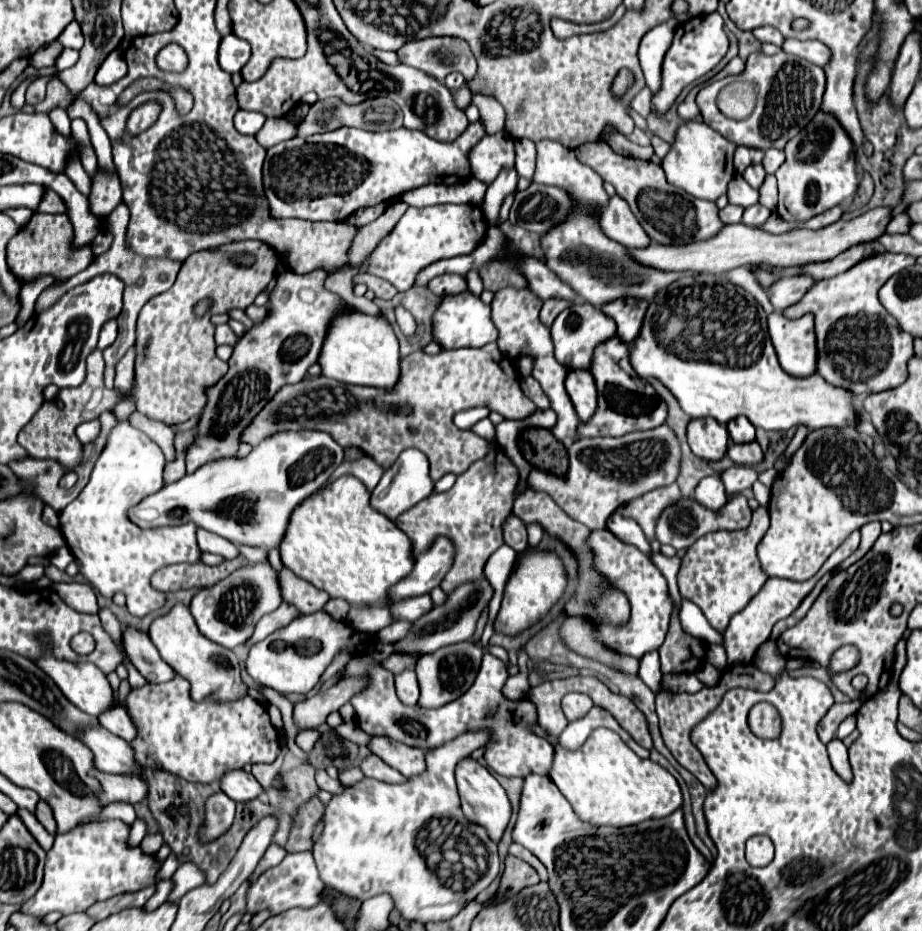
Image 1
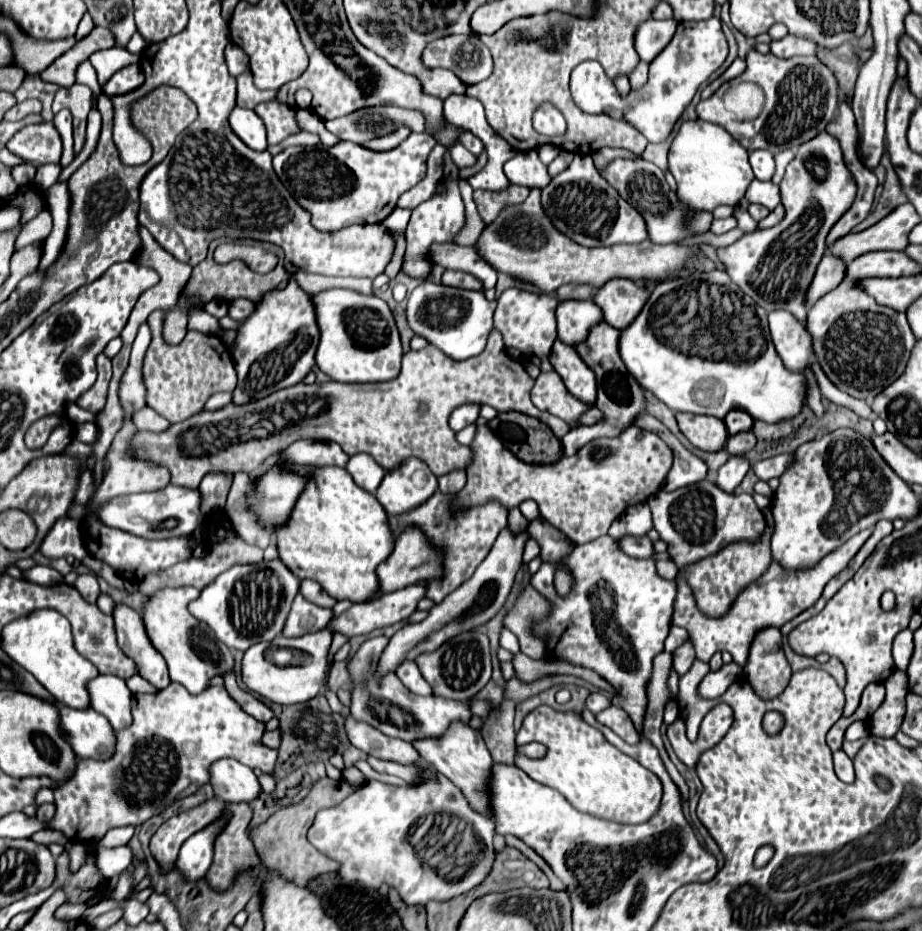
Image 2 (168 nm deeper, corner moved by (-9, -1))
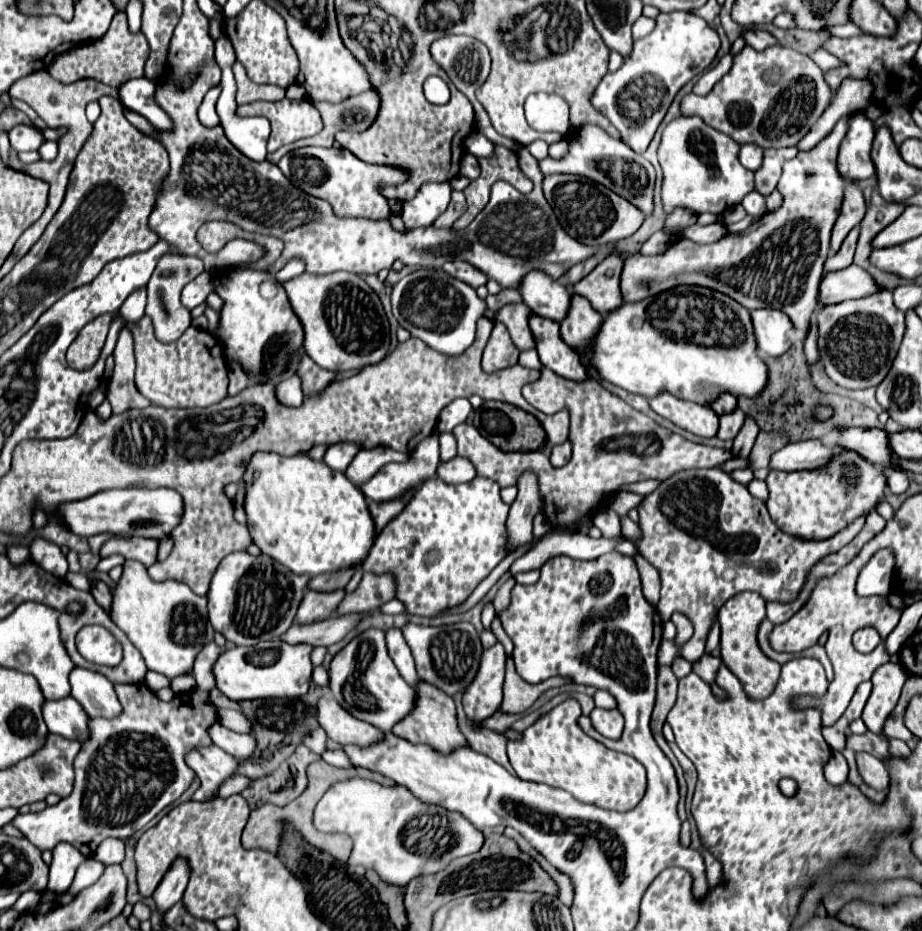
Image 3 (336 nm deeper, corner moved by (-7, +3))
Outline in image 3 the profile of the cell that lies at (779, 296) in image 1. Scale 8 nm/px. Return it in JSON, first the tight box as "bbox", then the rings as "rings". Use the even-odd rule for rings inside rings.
{"bbox":[825,225,859,271],"rings":[[[859,225],[853,227],[847,235],[847,239],[843,241],[839,253],[831,255],[825,263],[825,271],[839,271],[839,269],[845,269],[853,263],[853,255],[855,255],[855,247],[857,247],[857,239],[859,239]]]}

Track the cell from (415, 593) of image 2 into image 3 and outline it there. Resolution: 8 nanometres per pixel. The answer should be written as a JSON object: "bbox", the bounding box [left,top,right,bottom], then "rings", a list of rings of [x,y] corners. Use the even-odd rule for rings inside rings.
{"bbox":[279,615,361,647],"rings":[[[335,615],[323,621],[315,621],[309,625],[299,625],[293,623],[289,627],[287,633],[283,633],[279,639],[289,643],[289,645],[297,645],[297,643],[307,643],[307,645],[323,645],[329,647],[333,643],[337,643],[339,639],[345,637],[345,633],[349,633],[349,629],[353,629],[359,623],[361,615]]]}

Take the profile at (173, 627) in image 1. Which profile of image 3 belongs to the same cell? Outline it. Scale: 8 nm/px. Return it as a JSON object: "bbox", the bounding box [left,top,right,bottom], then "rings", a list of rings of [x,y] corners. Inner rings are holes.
{"bbox":[109,559,213,679],"rings":[[[133,559],[125,561],[123,575],[113,589],[113,611],[109,611],[109,617],[141,651],[147,669],[163,673],[169,679],[189,673],[195,655],[205,643],[213,641],[213,627],[207,617],[207,599],[195,595],[185,583],[173,579],[161,583],[151,581],[147,567]]]}

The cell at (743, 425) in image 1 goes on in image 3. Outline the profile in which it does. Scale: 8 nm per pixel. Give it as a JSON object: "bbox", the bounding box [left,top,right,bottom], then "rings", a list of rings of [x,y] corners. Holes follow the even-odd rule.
{"bbox":[711,393,737,415],"rings":[[[729,393],[725,395],[719,395],[713,403],[711,403],[711,409],[717,413],[717,415],[725,415],[725,413],[731,413],[733,409],[737,407],[737,399]]]}

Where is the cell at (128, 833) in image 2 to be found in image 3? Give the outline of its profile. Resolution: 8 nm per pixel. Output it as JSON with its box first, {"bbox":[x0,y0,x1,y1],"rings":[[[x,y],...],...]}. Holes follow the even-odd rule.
{"bbox":[93,839,125,865],"rings":[[[105,839],[97,851],[93,853],[93,857],[103,863],[103,865],[115,865],[121,863],[125,857],[125,843],[121,839]]]}

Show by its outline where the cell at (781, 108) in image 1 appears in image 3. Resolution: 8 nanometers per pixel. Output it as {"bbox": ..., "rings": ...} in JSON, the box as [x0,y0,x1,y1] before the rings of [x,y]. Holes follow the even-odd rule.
{"bbox":[681,45,831,149],"rings":[[[773,45],[765,51],[753,51],[745,47],[733,57],[733,67],[729,73],[715,83],[709,95],[697,97],[689,93],[681,101],[681,115],[701,117],[709,127],[729,135],[739,145],[755,143],[763,149],[771,147],[795,147],[811,125],[821,117],[821,113],[831,103],[829,85],[823,79],[823,71],[807,57],[789,47]],[[771,67],[783,69],[783,79],[769,85],[763,75]]]}

